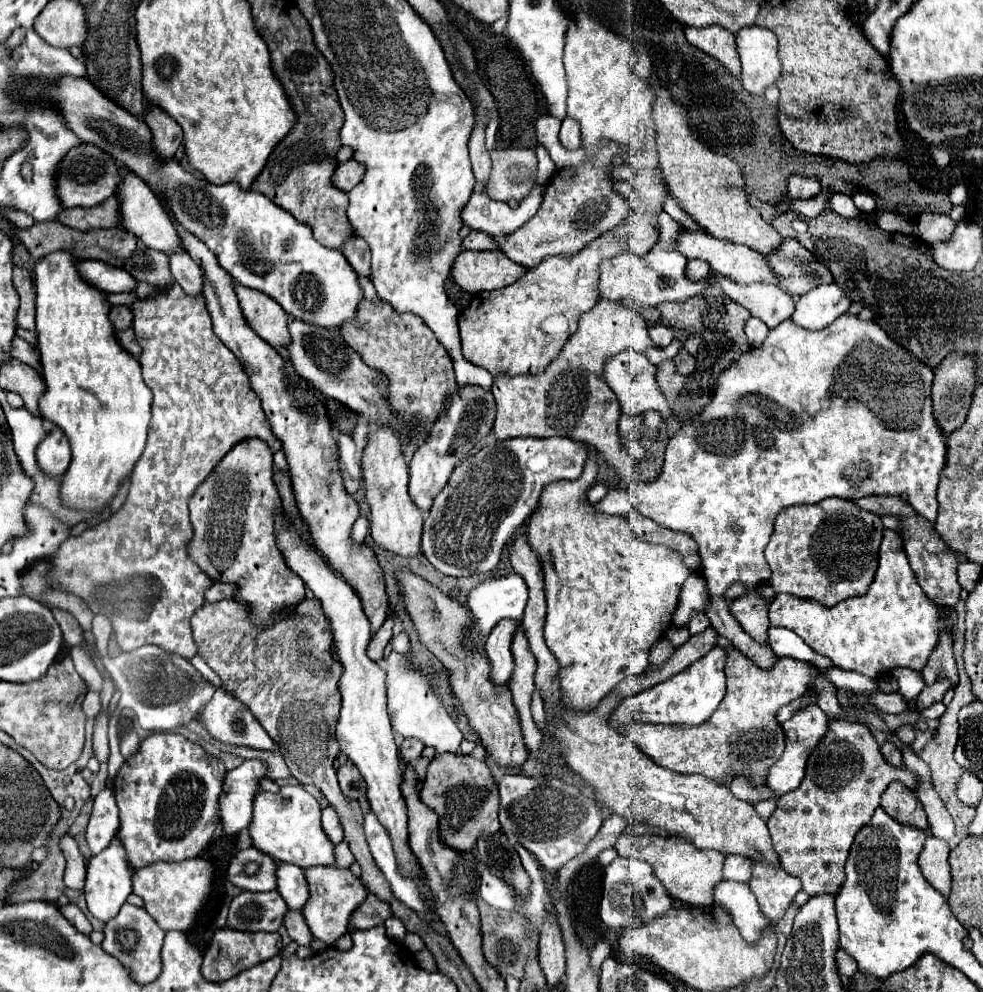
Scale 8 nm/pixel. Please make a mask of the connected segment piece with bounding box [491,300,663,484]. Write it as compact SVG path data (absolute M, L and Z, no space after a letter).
M599 300L591 312L579 318L577 332L567 340L557 360L553 360L543 374L523 374L515 378L499 376L493 380L491 390L497 402L497 420L493 426L495 438L567 436L603 452L605 460L619 470L623 482L637 484L633 460L621 450L619 444L617 420L621 406L617 394L603 380L603 364L621 350L630 349L645 354L649 348L663 350L649 340L643 316L625 304L607 304L607 300Z

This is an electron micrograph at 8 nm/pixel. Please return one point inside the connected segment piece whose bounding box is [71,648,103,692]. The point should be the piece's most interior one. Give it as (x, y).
(87, 671)

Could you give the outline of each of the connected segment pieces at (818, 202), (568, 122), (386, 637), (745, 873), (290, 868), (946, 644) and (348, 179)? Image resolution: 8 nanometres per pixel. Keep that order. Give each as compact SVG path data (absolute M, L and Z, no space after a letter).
M823 190L819 192L815 198L811 200L793 200L791 204L787 204L785 208L791 208L793 212L805 216L805 218L813 218L813 216L821 216L821 212L825 212L825 196L829 196L831 190Z
M565 118L563 120L563 126L561 126L561 146L567 148L567 150L575 150L581 146L581 134L579 134L579 124L573 122L571 118Z
M393 612L387 616L387 620L383 622L383 628L371 638L371 642L369 642L369 658L371 660L375 660L375 662L379 662L381 658L383 658L383 650L385 650L385 646L389 644L389 640L391 640L391 636L393 636L393 624L395 624L395 620L393 620Z
M727 856L723 878L735 880L735 882L749 882L749 876L753 876L753 862L747 856Z
M277 864L277 892L283 896L289 908L301 912L301 908L305 908L305 900L309 900L309 884L305 884L305 872L293 864Z
M941 638L935 652L929 656L929 662L921 670L921 678L925 684L933 684L937 676L949 676L953 684L957 684L957 668L953 658L953 644L949 638Z
M347 160L337 166L337 170L333 174L333 184L337 188L349 192L363 180L363 176L365 176L365 166L357 164L357 160Z

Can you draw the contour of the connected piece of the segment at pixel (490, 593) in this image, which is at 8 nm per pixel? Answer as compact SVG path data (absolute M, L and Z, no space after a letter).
M517 574L485 580L479 586L475 586L471 590L471 594L469 594L467 604L465 604L471 610L473 618L475 618L475 624L471 628L471 638L475 640L475 644L479 648L485 646L485 640L487 640L489 632L493 630L493 624L499 618L521 620L521 614L523 614L523 608L525 608L525 600L527 600L527 586L525 586L525 580L521 580L521 576L517 576Z

